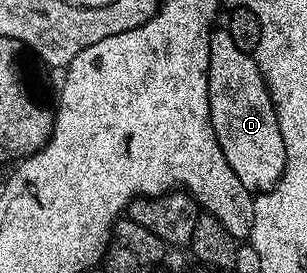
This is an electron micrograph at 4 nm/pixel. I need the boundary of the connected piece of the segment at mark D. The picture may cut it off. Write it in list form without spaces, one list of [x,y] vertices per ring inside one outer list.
[[[225,27],[214,28],[209,44],[209,110],[219,147],[223,147],[223,155],[231,163],[231,171],[239,175],[239,183],[254,195],[271,192],[285,170],[285,148],[277,111],[256,56],[235,47],[235,39],[231,39]]]

